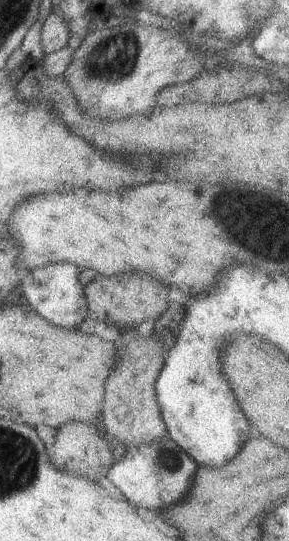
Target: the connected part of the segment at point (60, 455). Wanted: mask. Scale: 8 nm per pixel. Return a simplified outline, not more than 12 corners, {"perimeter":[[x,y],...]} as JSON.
{"perimeter":[[99,426],[58,427],[46,448],[55,469],[93,483],[114,462]]}

